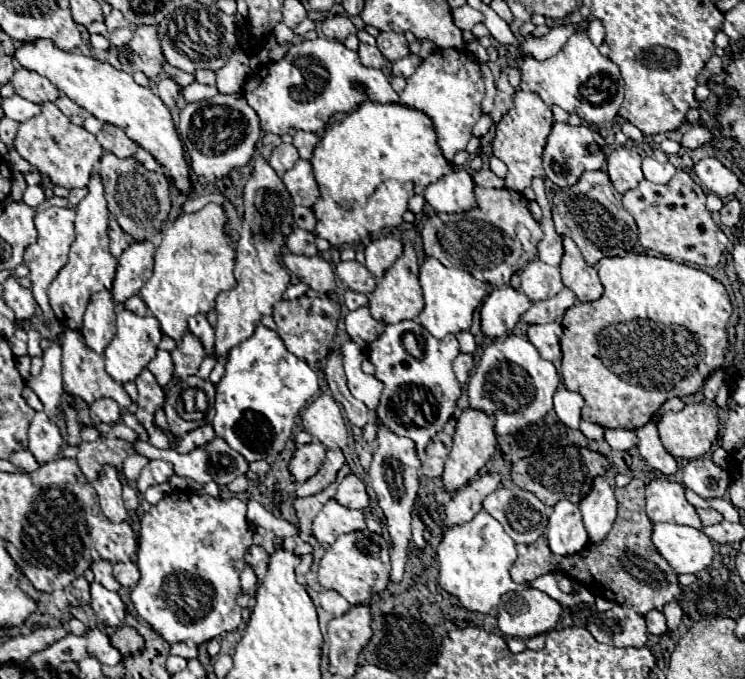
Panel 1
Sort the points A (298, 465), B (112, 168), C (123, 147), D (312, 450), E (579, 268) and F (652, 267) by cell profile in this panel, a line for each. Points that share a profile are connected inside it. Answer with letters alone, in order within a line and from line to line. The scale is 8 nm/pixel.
A D
B
C
E
F

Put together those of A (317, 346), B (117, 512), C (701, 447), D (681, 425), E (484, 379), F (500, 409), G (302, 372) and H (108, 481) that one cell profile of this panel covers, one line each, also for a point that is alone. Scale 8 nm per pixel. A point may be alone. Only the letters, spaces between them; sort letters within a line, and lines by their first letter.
A
B H
C D
E F
G

